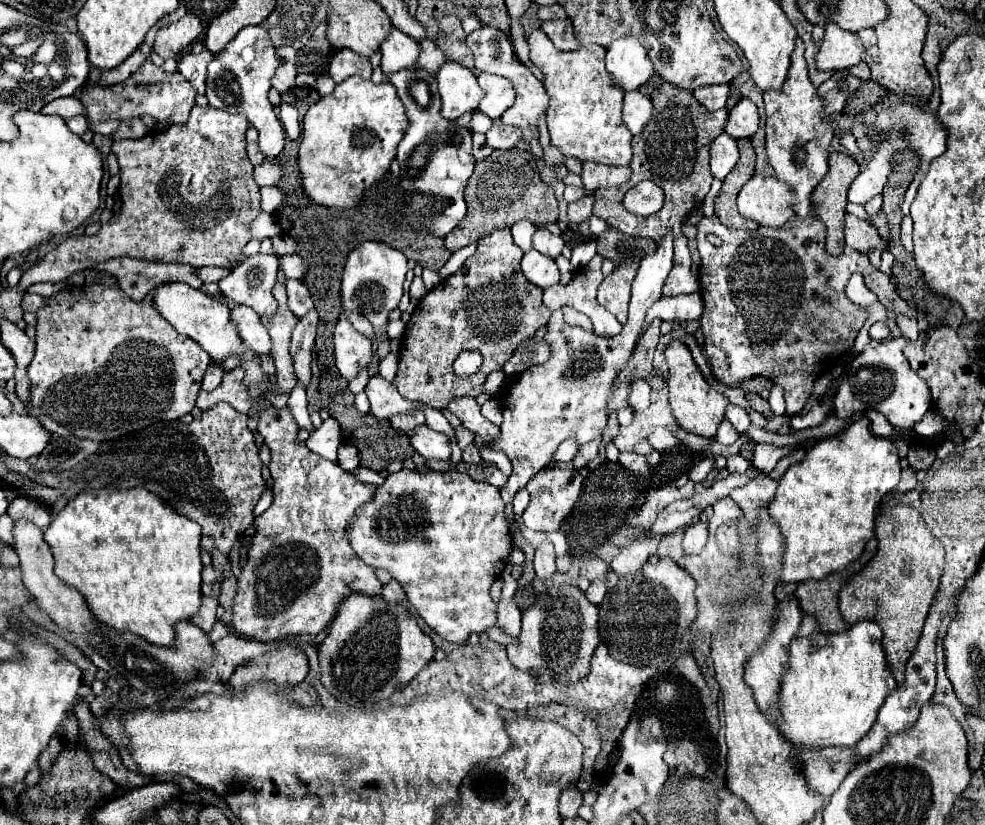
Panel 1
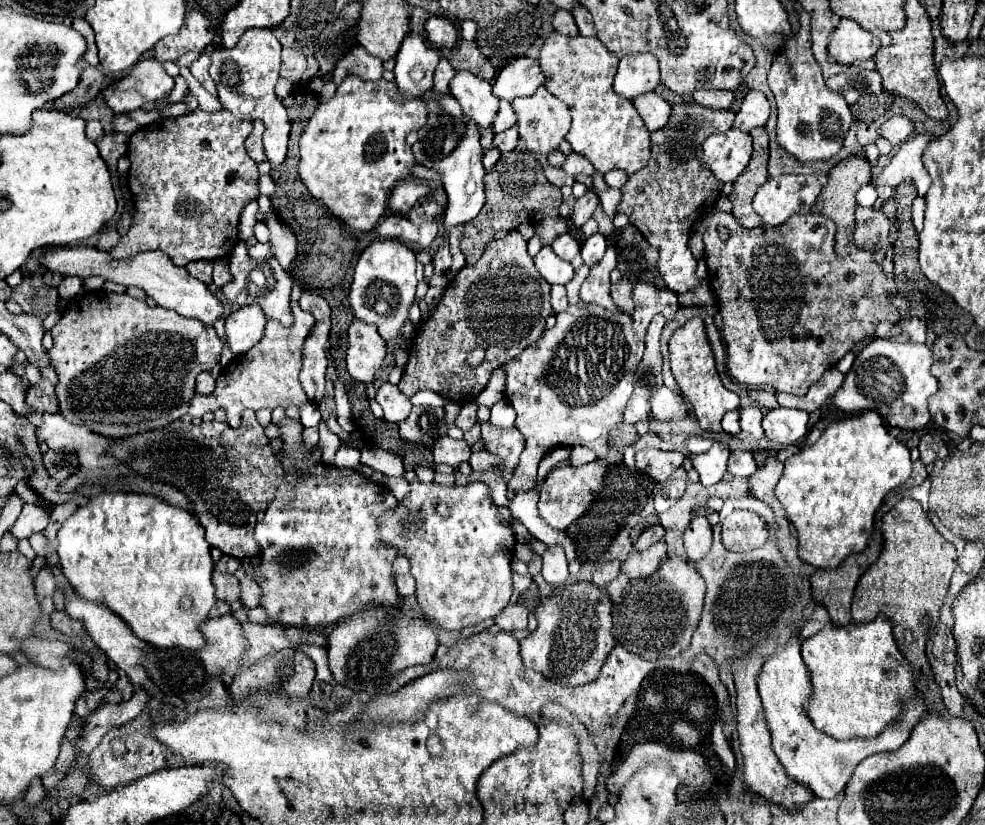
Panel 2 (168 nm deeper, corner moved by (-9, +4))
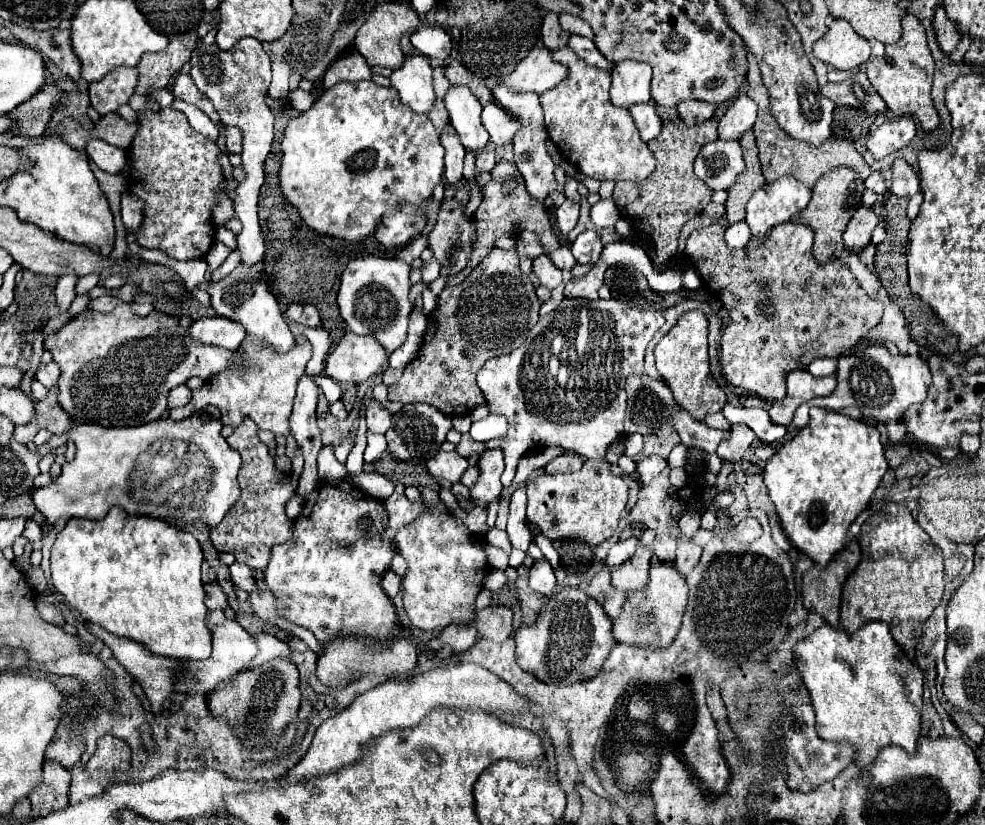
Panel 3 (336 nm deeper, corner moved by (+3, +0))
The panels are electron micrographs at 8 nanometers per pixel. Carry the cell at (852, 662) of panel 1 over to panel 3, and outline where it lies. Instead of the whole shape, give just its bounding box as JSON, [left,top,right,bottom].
[794,622,924,754]

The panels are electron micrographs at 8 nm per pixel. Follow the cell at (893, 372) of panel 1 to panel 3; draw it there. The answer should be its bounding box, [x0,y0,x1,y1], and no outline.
[788,344,932,442]

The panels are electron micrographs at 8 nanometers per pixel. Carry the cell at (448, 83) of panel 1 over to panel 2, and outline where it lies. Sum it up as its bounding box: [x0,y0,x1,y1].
[450,72,498,130]

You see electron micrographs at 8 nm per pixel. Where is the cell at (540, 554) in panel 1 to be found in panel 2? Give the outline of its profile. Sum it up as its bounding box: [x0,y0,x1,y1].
[542,546,568,584]

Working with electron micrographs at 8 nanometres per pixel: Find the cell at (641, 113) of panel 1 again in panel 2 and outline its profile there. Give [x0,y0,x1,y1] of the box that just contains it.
[634,92,672,132]

